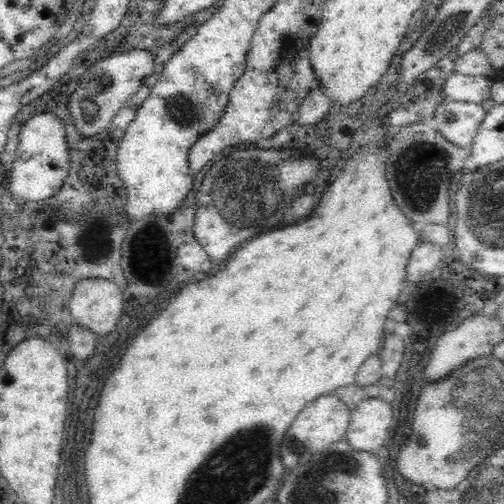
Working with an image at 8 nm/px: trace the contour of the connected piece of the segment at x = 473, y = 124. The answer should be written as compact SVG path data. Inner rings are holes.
M446 98L438 104L434 118L438 125L437 131L445 137L445 140L469 150L486 114L481 103Z

